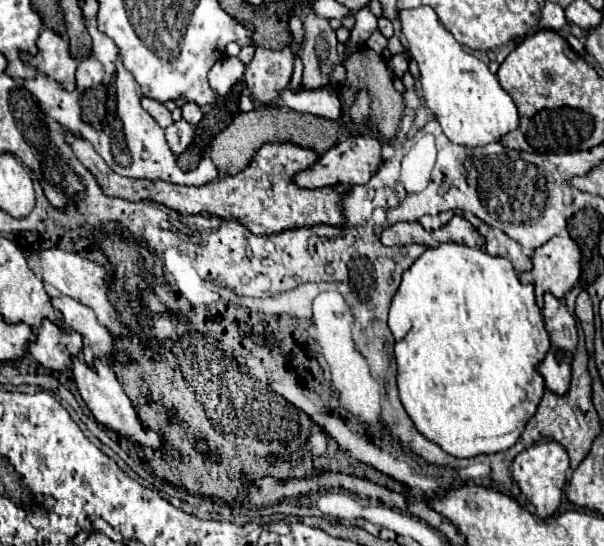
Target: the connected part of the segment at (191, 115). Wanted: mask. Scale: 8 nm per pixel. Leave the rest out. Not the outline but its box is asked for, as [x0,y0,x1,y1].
[182,103,202,125]

